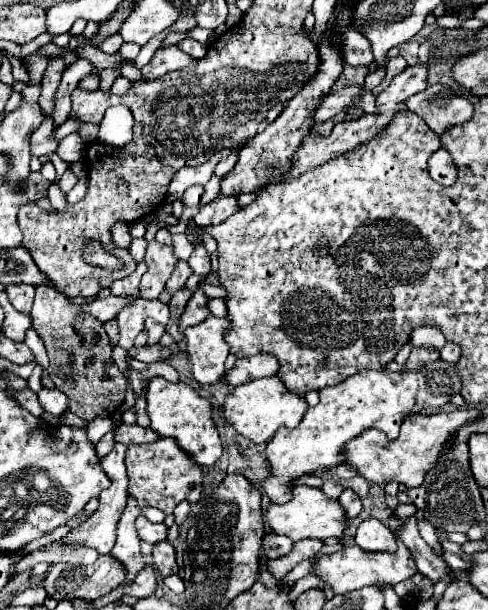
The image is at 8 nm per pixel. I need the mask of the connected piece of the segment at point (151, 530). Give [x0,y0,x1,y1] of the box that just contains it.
[135,517,167,545]

